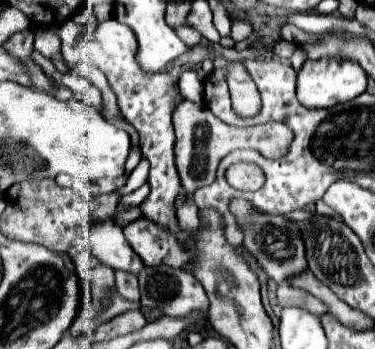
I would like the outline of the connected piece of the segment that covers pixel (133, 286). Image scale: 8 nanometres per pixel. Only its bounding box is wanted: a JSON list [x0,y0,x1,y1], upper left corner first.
[115,270,139,300]

